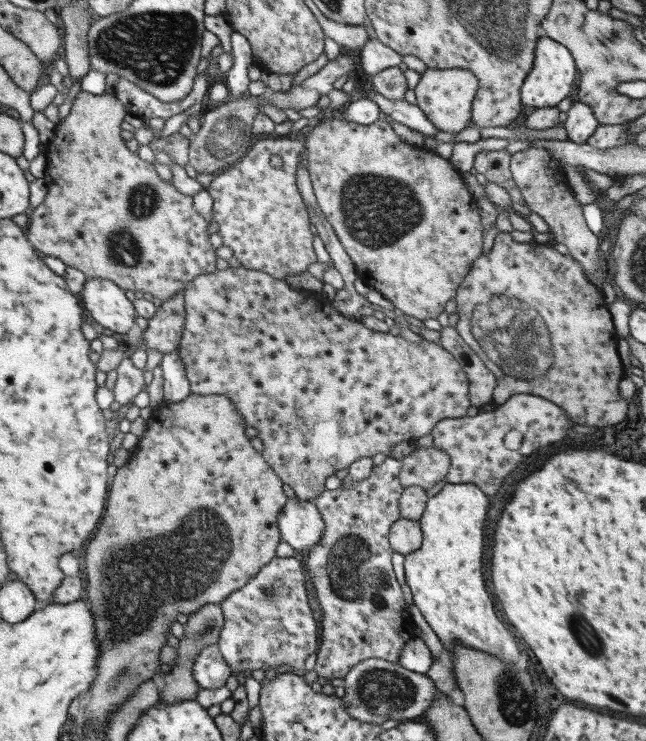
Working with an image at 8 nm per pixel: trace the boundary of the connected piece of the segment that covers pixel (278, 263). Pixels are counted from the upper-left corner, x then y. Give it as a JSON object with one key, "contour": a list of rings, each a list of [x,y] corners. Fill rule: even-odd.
{"contour":[[[285,136],[279,139],[262,139],[253,145],[249,152],[234,167],[224,170],[213,177],[207,191],[213,200],[213,219],[218,224],[218,234],[224,246],[228,246],[244,268],[260,270],[283,280],[287,276],[306,272],[310,264],[316,262],[316,253],[312,247],[312,226],[307,204],[297,185],[300,153],[305,150],[302,140],[291,140]],[[272,156],[282,159],[282,166],[276,168],[270,163]]]}

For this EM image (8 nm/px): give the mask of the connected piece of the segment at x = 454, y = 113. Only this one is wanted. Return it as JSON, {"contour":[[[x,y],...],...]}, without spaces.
{"contour":[[[428,68],[422,74],[414,92],[416,93],[417,105],[439,130],[457,133],[467,128],[467,124],[471,122],[472,101],[479,88],[478,78],[466,68]]]}

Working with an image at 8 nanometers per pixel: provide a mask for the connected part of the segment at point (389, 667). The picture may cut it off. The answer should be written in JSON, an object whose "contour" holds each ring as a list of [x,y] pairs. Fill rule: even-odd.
{"contour":[[[368,659],[354,665],[341,681],[345,694],[341,698],[347,713],[360,722],[381,725],[386,720],[410,721],[423,716],[433,706],[438,689],[428,675],[406,670],[398,662]]]}

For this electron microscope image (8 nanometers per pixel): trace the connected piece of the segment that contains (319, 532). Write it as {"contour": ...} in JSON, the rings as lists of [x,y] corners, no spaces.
{"contour":[[[286,502],[278,514],[278,532],[295,551],[312,551],[324,535],[324,520],[315,502]]]}

